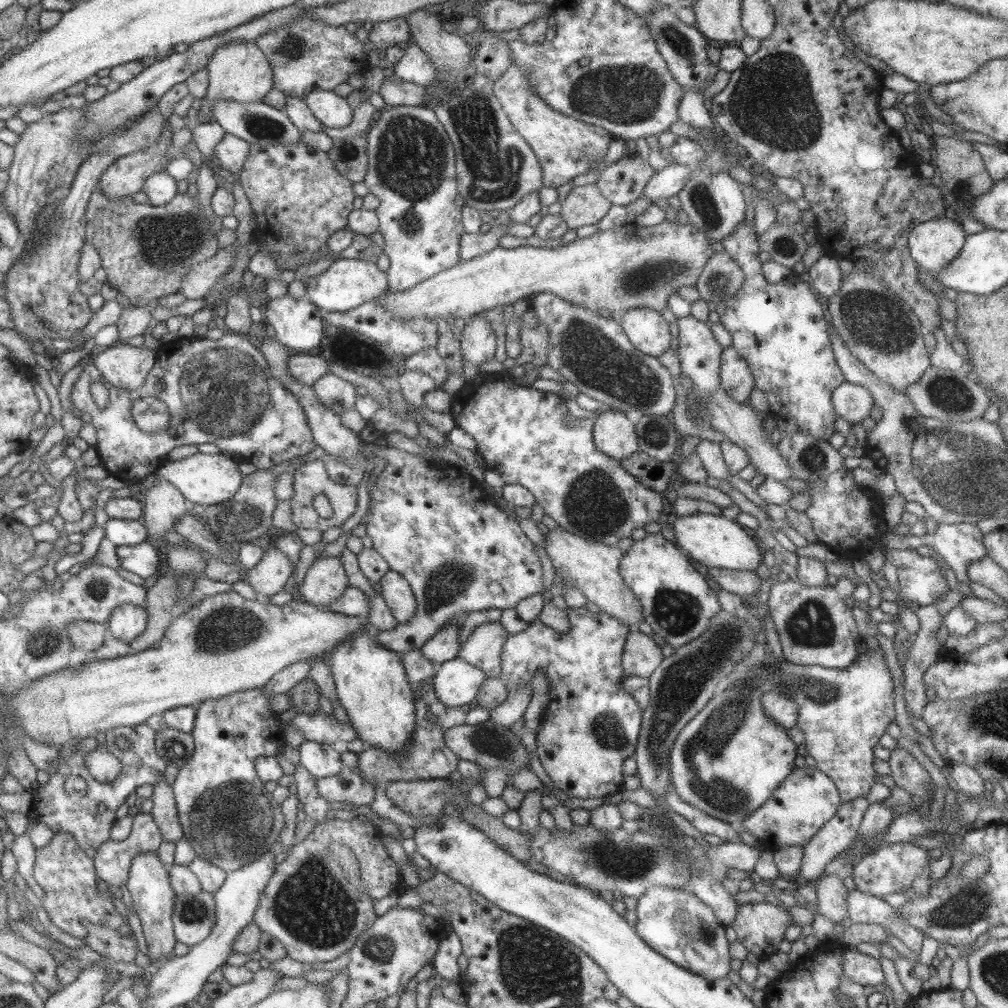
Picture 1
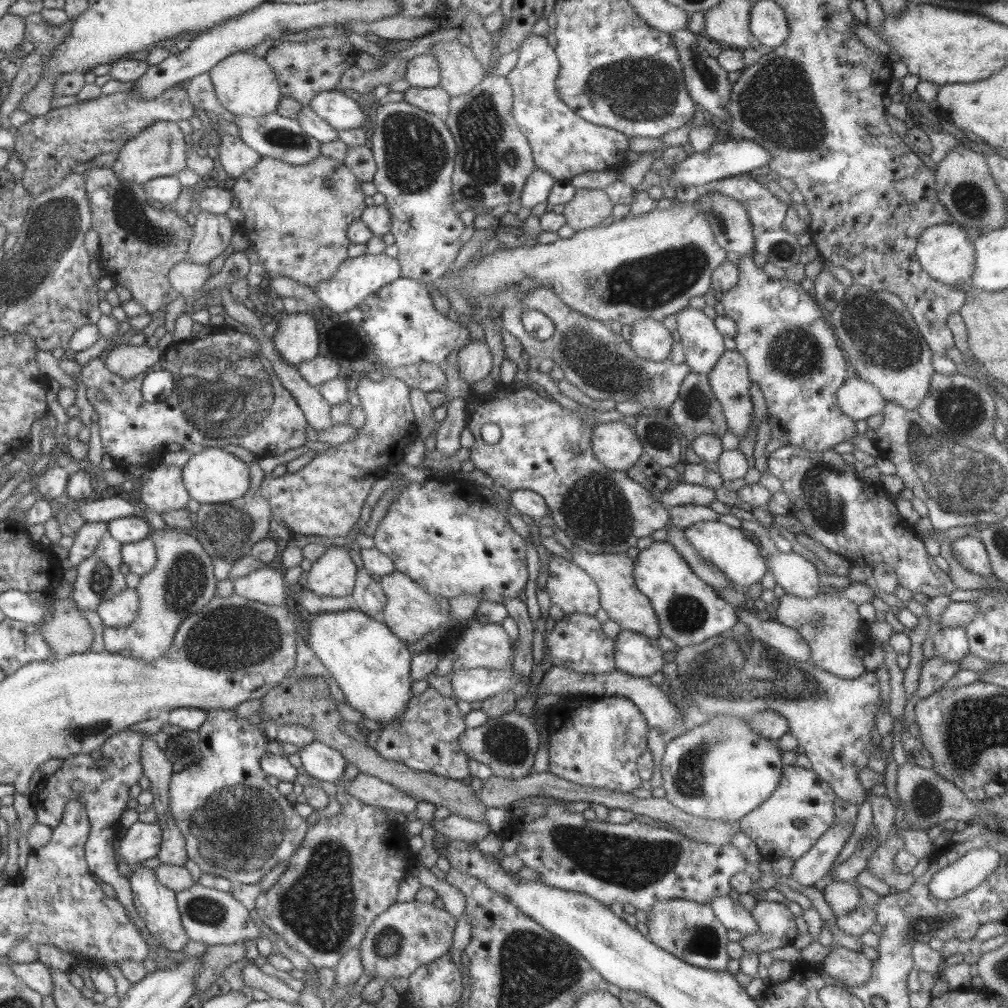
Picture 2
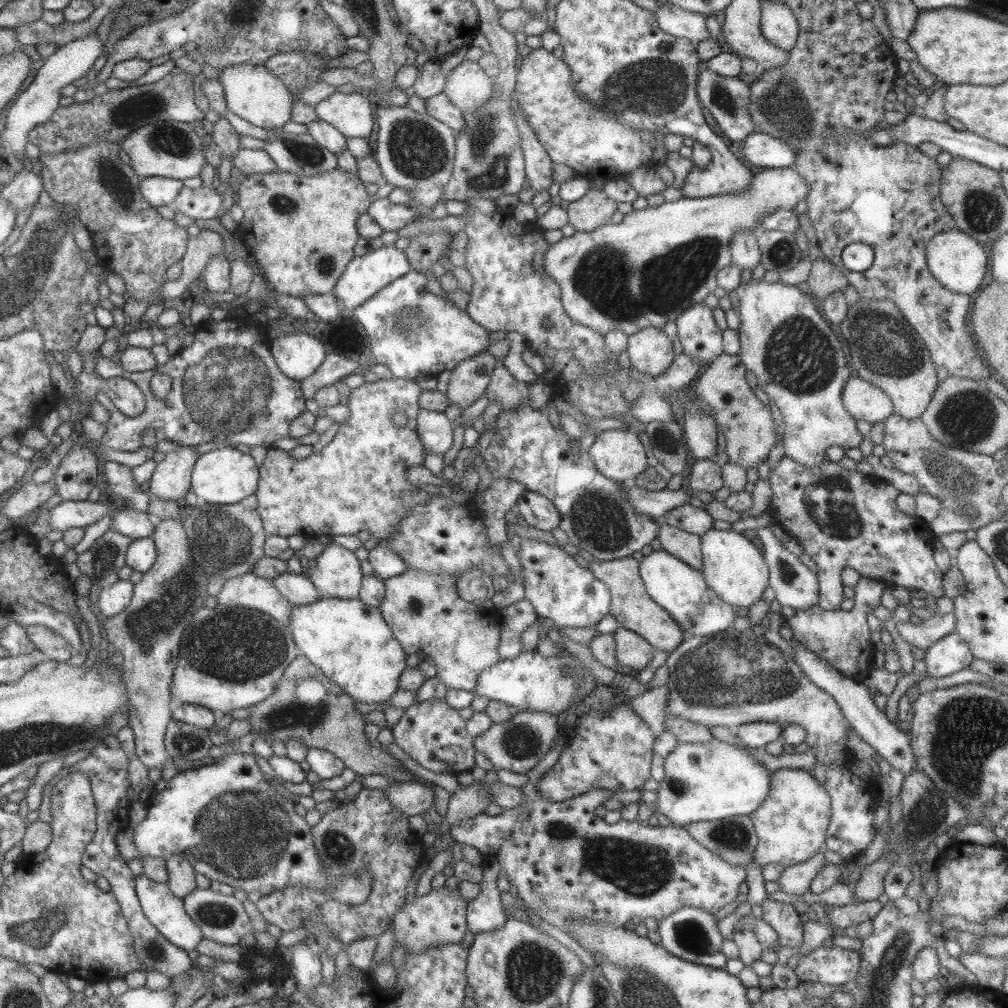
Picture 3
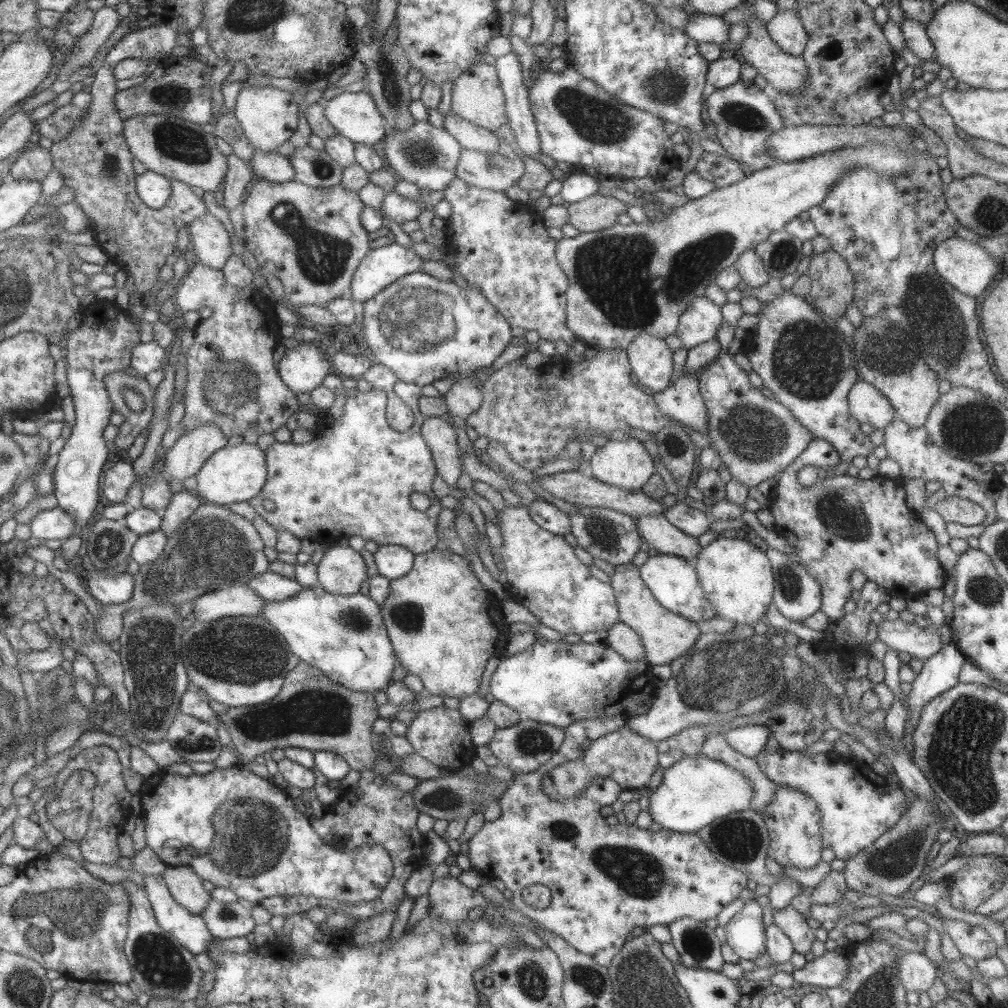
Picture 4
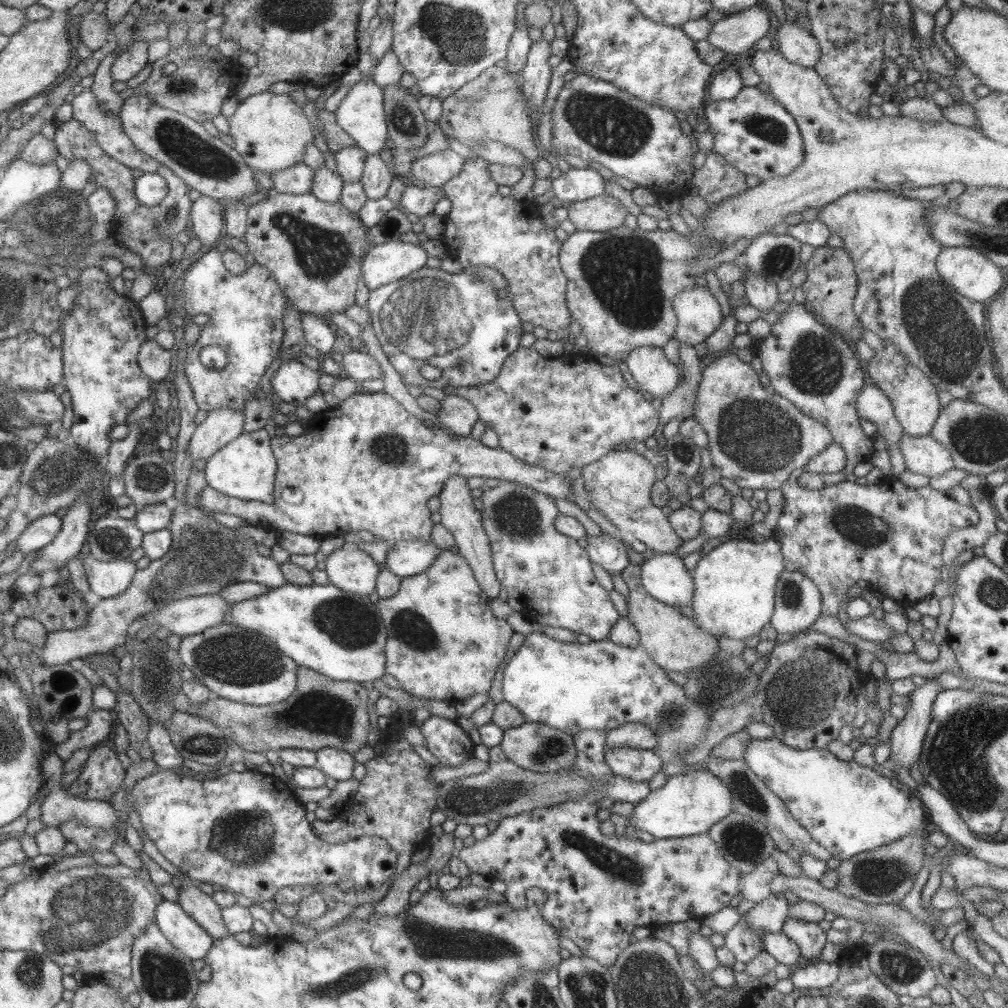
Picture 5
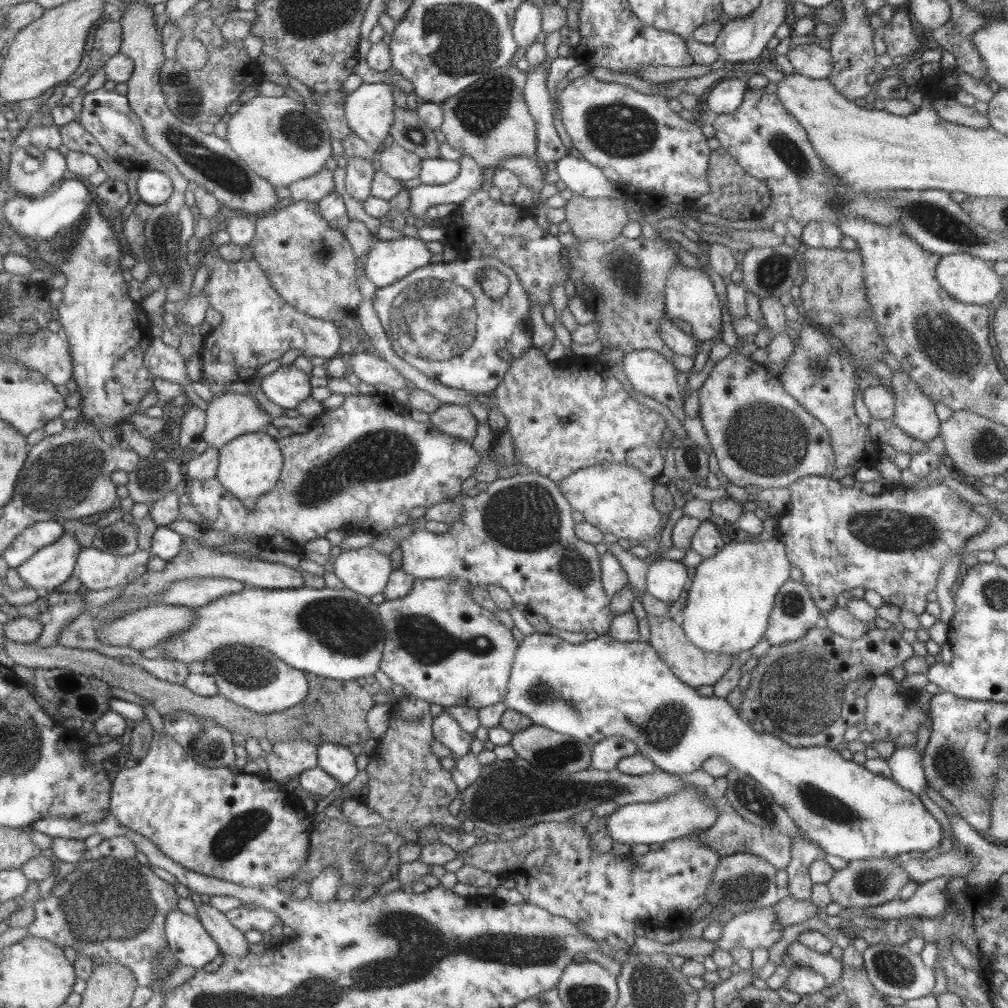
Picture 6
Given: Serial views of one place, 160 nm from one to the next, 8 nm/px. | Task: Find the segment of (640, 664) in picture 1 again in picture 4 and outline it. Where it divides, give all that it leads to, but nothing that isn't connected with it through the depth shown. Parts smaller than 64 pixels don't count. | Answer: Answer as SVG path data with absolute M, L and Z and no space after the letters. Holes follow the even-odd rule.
M618 620L606 631L608 635L604 643L615 650L623 660L633 662L644 658L644 644L632 628Z

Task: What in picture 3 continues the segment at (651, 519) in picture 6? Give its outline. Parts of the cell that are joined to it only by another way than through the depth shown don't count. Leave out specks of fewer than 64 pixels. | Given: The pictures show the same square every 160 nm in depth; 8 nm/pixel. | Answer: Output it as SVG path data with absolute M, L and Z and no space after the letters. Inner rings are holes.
M629 430L600 432L587 451L603 476L623 483L632 483L647 466L643 446L638 436ZM659 520L656 538L660 548L675 558L685 562L689 567L701 572L702 554L700 553L700 536L675 528Z

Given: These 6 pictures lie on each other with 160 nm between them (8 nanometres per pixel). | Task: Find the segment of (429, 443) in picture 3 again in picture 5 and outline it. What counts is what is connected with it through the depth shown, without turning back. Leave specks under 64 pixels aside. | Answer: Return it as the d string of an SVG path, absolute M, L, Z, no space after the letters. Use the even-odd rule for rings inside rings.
M451 475L447 477L438 494L440 500L440 507L438 508L440 523L451 532L456 544L456 552L466 560L481 590L486 594L487 598L492 599L497 597L501 586L500 582L496 580L491 566L491 543L483 530L480 512L475 510L473 503L471 503L472 498L469 495L469 490L464 476Z

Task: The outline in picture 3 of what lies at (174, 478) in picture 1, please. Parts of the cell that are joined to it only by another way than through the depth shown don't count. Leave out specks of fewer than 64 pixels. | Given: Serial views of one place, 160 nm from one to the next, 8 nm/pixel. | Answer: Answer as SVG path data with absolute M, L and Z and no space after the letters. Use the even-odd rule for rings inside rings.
M218 446L195 459L190 476L190 487L201 503L230 505L238 503L245 496L254 494L258 476L258 467L249 454L237 451L234 446Z

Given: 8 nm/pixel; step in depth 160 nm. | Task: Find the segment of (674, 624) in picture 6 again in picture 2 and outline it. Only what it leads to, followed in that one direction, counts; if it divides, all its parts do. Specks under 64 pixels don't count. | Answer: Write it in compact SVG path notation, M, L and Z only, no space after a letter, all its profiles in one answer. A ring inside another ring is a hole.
M573 545L568 550L572 562L581 568L597 585L599 591L599 606L605 610L608 618L618 624L621 629L633 631L656 639L660 630L658 622L650 605L649 599L635 588L633 582L634 559L627 553L595 554Z

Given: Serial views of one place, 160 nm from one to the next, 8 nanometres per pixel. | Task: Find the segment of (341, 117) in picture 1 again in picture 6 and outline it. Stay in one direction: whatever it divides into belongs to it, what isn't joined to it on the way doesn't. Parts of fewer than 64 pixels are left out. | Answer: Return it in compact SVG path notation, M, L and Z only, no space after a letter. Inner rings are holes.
M381 81L362 83L357 90L347 93L344 117L353 135L372 148L387 138L393 120L391 86Z

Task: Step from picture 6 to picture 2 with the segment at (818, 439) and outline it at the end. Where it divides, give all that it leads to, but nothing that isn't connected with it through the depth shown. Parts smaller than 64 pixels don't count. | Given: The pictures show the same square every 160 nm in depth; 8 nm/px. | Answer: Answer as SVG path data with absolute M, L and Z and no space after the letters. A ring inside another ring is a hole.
M726 349L706 376L722 406L728 430L740 442L753 421L746 361L734 349Z

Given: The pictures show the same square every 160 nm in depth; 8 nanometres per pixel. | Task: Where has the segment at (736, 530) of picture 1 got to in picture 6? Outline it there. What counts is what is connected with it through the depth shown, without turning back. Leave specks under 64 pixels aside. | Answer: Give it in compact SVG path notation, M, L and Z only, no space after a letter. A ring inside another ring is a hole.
M777 536L757 542L724 544L695 568L678 621L692 645L712 653L736 655L764 636L778 588L791 569Z

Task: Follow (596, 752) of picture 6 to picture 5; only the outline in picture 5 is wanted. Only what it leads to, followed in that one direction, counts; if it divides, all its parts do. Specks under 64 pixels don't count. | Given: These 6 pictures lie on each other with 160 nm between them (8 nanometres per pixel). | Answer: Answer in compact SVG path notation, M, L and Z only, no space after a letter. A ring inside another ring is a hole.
M627 723L606 731L604 748L628 746L649 750L656 745L655 733L648 726L639 723Z

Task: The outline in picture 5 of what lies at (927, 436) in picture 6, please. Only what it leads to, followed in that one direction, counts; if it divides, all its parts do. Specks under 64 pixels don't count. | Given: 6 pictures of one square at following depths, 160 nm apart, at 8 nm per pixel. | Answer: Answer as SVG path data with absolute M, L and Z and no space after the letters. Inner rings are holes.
M882 342L883 348L874 350L873 358L869 358L864 369L867 371L870 383L880 388L891 402L894 418L904 434L913 437L929 435L940 411L937 401L938 388L919 368L905 362L905 358L893 348L891 343Z

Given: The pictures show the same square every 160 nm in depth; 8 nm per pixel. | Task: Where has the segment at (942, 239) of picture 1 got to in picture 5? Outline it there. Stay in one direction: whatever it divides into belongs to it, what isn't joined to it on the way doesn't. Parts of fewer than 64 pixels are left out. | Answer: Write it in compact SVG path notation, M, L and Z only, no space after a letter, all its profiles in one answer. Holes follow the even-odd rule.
M942 247L937 255L935 266L945 284L953 287L956 293L961 294L961 296L972 302L990 301L997 295L999 288L1003 284L1003 276L999 271L1000 266L969 247Z

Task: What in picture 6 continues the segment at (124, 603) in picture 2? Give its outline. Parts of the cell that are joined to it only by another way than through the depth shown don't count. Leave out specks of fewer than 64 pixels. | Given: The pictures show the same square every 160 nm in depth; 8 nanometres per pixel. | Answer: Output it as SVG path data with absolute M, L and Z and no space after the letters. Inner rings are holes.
M81 548L72 575L88 590L105 590L127 584L146 572L150 552L137 549L133 554L115 556L96 548Z

